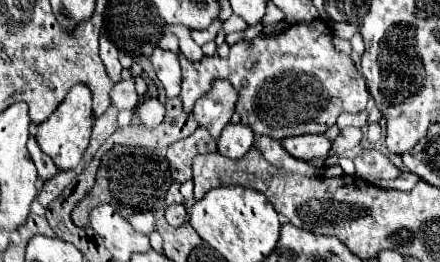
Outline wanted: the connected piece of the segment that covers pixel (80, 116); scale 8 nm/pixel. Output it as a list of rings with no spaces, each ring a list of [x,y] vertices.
[[[76,85],[70,89],[66,99],[60,103],[60,107],[40,125],[36,141],[38,141],[40,149],[54,159],[58,169],[76,169],[90,143],[92,125],[94,125],[92,93],[86,85]]]

